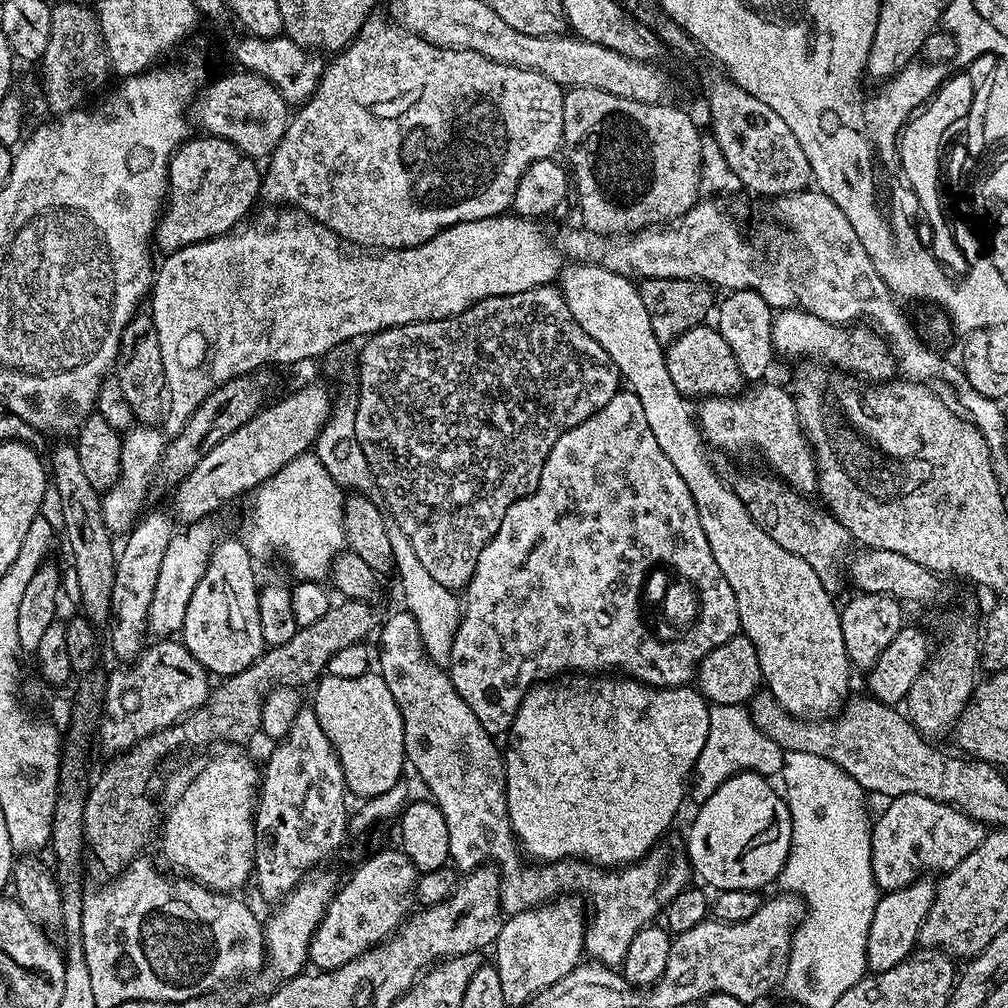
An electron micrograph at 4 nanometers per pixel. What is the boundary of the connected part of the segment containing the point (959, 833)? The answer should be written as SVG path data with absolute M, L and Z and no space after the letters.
M906 794L897 796L891 801L892 804L877 820L871 825L872 833L872 874L876 879L876 887L881 893L897 892L903 888L909 888L917 880L927 877L928 872L935 874L946 873L962 858L970 855L986 835L985 825L977 824L972 817L960 811L959 808L953 808L951 804L943 804L937 800L931 800L918 794Z

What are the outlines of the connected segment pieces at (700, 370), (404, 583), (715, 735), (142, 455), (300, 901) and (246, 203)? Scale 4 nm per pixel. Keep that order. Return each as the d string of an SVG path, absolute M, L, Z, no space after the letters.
M702 323L697 328L691 328L679 336L677 340L667 345L665 358L666 370L670 370L670 378L674 386L685 398L729 396L735 397L741 391L739 389L746 384L743 373L740 372L739 364L731 352L726 339L715 327Z
M388 522L386 534L390 537L395 571L397 573L400 571L400 592L404 595L403 607L418 622L418 634L422 638L426 654L437 662L447 661L462 615L462 606L458 601L457 593L453 589L442 586L442 582L434 582L434 578L430 578L418 554L414 554L414 546L410 546L410 538L402 534L402 526Z
M716 704L710 706L709 729L707 731L705 745L695 763L688 787L689 797L693 798L695 805L704 804L706 798L710 798L722 782L729 780L732 776L742 771L756 772L765 778L777 777L783 768L784 749L780 748L773 739L762 734L751 717L751 713L741 705Z
M133 426L123 433L120 442L120 472L112 487L103 493L100 510L104 515L104 525L112 534L124 534L132 528L141 513L144 494L150 488L150 477L160 464L164 452L166 436L156 426Z
M313 870L296 885L293 892L289 892L283 900L275 905L273 914L269 920L263 921L264 950L266 964L281 981L291 980L293 976L301 975L309 963L308 947L312 941L312 935L320 924L328 904L332 901L338 888L338 880L335 880L328 872Z
M201 135L201 140L189 138L176 149L168 163L168 191L166 203L158 217L154 233L154 244L161 253L177 252L187 244L201 244L215 236L231 233L241 223L240 219L247 214L262 192L262 172L253 157L244 155L233 144L217 136Z

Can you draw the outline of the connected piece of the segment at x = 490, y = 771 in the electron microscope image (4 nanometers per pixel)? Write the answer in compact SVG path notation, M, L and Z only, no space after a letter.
M460 695L456 700L448 700L448 732L452 732L452 716L456 716L456 724L460 724L460 728L464 728L464 724L472 724L472 728L481 728L480 732L460 732L452 744L440 744L440 748L436 748L436 752L444 752L444 756L438 758L440 764L436 764L432 772L418 777L419 783L428 787L427 795L442 810L442 818L446 818L451 863L456 863L461 873L467 874L473 868L495 862L500 873L500 909L508 916L537 908L564 893L583 894L591 916L584 931L585 953L599 964L619 967L638 930L655 921L662 906L689 887L691 865L680 856L665 868L661 876L660 864L656 860L636 861L618 869L602 869L588 861L574 859L536 862L520 868L522 856L518 851L518 841L512 835L508 803L504 797L503 753L494 744L493 735L478 722L477 716Z

